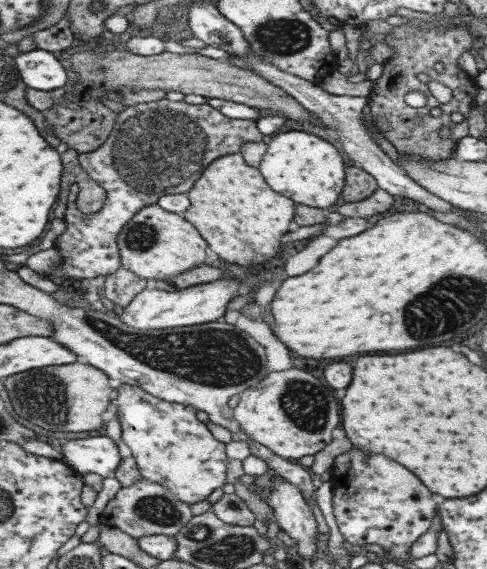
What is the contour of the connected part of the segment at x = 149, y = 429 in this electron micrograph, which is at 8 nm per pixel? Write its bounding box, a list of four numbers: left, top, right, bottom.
[111,384,227,505]

